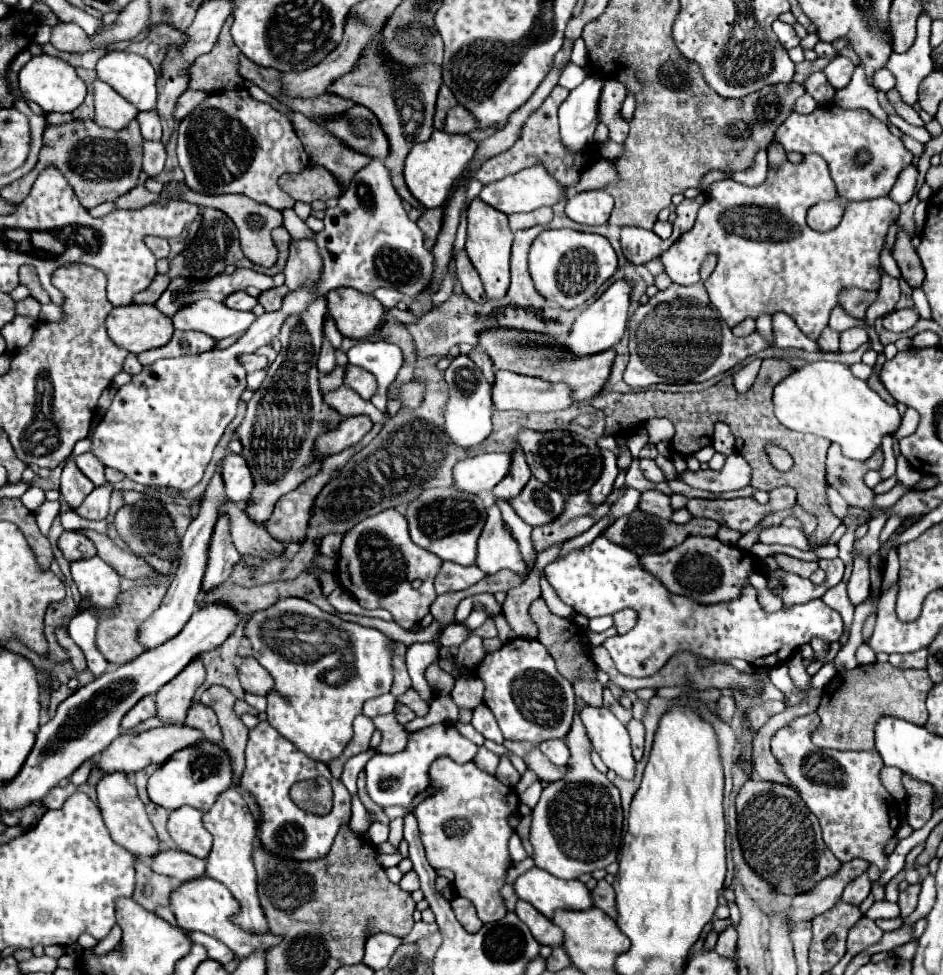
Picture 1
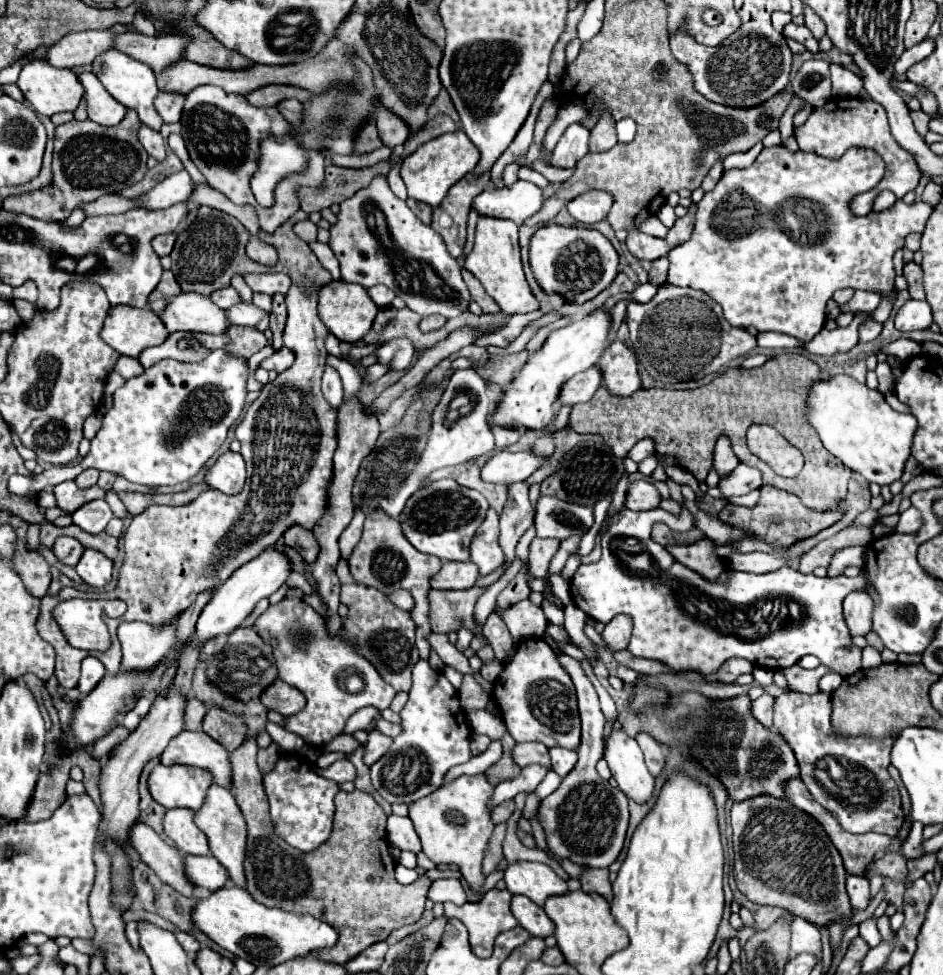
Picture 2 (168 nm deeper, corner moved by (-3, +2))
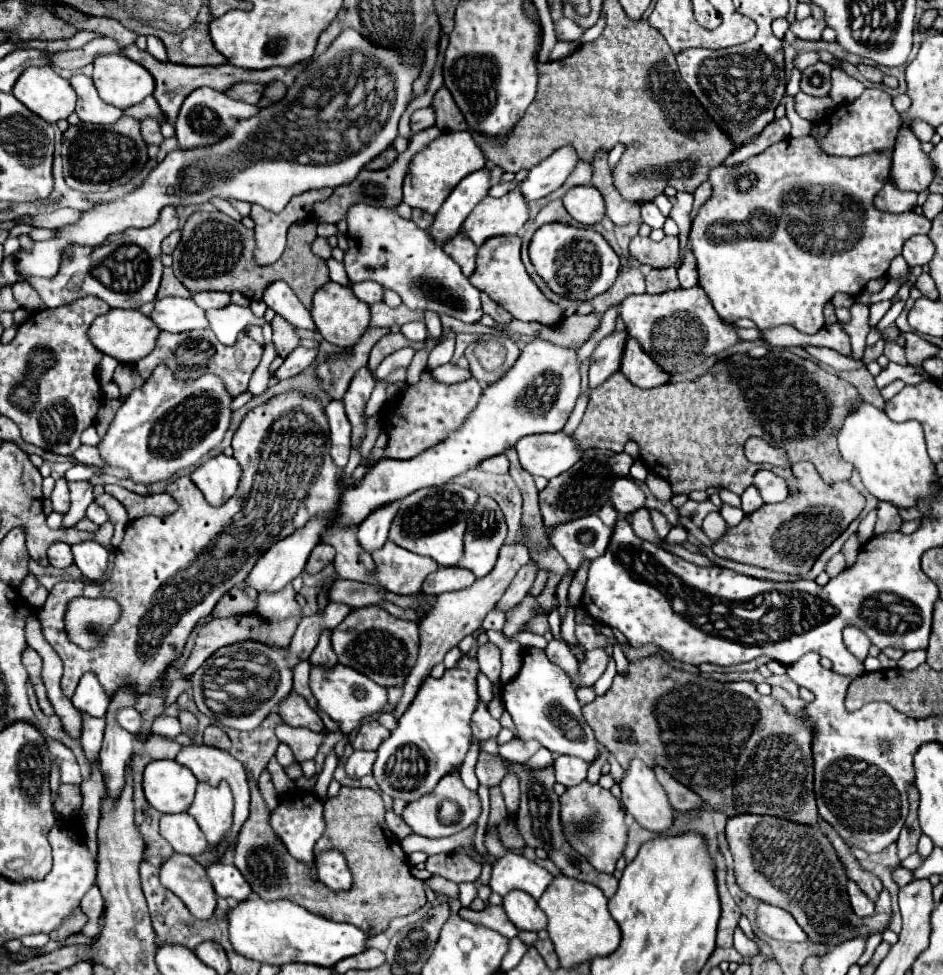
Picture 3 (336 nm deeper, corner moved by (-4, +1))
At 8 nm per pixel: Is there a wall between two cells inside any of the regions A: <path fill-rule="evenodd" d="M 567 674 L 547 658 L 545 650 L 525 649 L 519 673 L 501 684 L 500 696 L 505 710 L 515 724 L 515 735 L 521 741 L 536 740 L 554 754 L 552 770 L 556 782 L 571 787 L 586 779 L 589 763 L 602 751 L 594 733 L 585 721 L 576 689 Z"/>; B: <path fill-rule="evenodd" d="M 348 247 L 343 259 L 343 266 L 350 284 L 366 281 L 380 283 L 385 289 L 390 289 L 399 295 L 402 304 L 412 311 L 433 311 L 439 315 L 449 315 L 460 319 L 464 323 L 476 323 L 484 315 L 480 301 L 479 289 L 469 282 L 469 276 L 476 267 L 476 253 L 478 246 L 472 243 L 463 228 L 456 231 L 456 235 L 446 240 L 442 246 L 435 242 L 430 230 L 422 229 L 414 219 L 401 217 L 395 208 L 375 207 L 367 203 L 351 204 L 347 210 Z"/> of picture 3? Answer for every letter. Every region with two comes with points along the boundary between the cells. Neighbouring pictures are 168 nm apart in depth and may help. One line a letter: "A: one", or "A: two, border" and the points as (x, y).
A: two, border (554, 756), (557, 754), (577, 756), (588, 763)
B: two, border (442, 246), (455, 262), (468, 278)

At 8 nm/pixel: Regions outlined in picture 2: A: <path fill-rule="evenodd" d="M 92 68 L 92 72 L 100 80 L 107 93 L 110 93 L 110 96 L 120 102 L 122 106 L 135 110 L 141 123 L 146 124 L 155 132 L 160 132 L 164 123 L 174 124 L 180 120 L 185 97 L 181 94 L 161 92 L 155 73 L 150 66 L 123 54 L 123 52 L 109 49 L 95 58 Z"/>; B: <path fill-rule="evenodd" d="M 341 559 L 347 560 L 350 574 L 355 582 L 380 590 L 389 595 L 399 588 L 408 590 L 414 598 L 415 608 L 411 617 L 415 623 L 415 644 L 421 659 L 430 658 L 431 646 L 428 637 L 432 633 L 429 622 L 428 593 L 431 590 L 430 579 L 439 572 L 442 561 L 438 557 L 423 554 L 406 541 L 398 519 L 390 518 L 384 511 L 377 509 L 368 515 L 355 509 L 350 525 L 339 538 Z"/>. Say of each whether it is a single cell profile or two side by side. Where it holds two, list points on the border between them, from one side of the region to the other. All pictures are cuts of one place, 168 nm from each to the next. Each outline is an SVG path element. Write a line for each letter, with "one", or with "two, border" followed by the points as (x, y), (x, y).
A: two, border (160, 92), (153, 100), (153, 107), (164, 122)
B: two, border (365, 515), (361, 534), (347, 560)

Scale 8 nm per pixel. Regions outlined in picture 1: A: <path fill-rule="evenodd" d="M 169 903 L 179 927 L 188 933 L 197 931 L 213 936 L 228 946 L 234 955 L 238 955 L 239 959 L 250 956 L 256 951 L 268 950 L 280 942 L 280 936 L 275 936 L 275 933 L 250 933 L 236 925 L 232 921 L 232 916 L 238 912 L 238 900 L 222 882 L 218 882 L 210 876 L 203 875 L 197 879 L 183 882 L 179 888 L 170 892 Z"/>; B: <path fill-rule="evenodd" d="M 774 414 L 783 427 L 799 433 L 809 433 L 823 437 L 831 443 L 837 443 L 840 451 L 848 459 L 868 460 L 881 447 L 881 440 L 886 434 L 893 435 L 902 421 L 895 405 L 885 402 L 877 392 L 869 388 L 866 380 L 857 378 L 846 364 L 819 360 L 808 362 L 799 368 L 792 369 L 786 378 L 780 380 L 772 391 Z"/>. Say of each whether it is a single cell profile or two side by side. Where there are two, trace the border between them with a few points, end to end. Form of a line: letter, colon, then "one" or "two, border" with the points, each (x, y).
A: one
B: one

